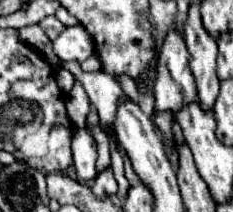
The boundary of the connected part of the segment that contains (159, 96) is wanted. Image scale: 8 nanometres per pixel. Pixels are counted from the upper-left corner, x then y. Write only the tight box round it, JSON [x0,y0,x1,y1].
[153,27,197,111]

